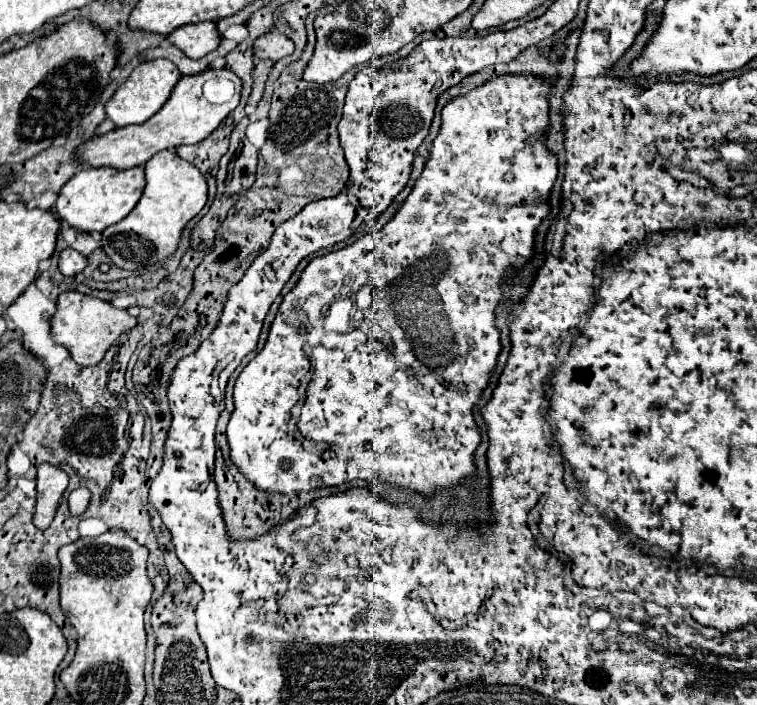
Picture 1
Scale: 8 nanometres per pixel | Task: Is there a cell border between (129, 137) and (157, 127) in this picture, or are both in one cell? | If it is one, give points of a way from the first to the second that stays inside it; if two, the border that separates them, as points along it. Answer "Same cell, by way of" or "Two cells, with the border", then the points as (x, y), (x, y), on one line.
Same cell, by way of (141, 131)

